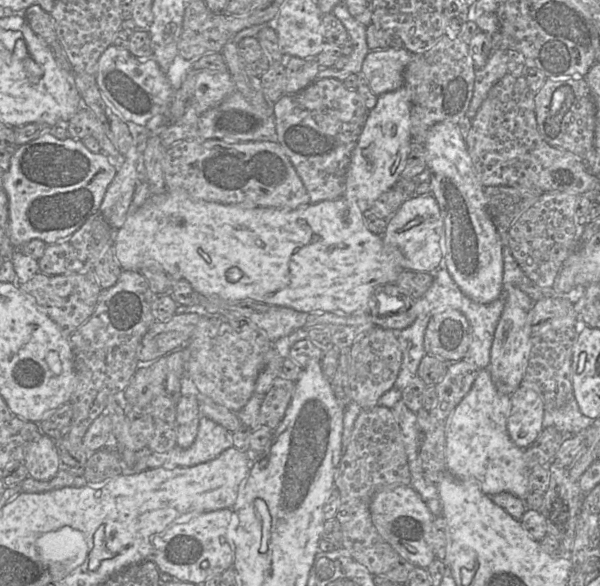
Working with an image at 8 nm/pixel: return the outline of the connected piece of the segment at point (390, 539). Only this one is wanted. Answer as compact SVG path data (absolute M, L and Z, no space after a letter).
M410 485L383 487L370 502L370 515L379 535L415 567L427 568L436 558L432 549L434 516Z

